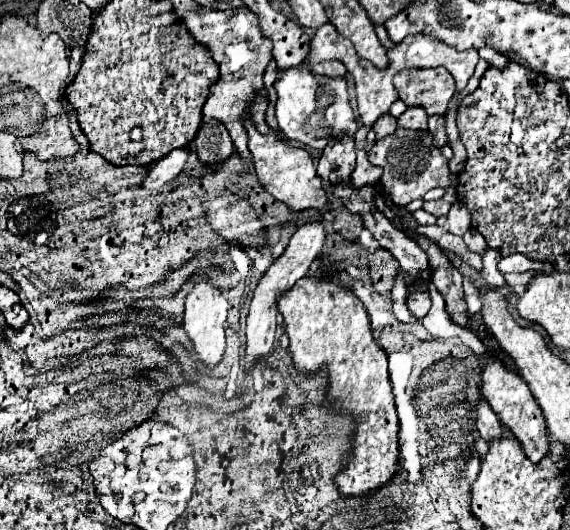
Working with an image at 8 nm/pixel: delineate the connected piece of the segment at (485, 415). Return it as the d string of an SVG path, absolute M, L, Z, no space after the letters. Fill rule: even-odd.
M483 400L479 402L479 408L477 408L477 430L485 442L493 442L493 440L503 438L501 422L497 420L493 410Z

